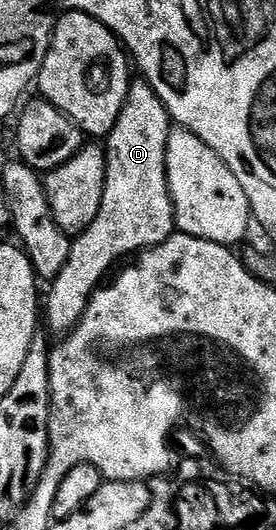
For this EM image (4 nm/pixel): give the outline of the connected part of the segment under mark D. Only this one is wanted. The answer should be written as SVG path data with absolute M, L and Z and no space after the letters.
M143 79L134 80L127 91L123 111L119 111L119 119L107 138L107 175L103 187L103 203L99 203L99 215L95 215L95 223L91 223L91 227L87 227L85 232L70 244L67 263L63 271L59 271L59 275L52 278L50 284L53 286L49 289L49 306L46 309L44 306L43 309L43 321L50 334L72 333L73 328L81 322L85 308L93 298L93 292L106 280L105 272L120 257L128 258L144 250L154 249L159 243L173 236L173 200L167 183L167 139L170 128L171 118L163 99L159 99L159 95L155 95L153 88Z

